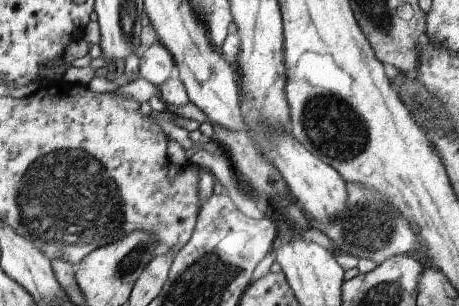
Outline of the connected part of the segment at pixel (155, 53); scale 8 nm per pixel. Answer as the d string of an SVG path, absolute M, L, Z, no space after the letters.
M157 41L145 48L139 67L140 76L158 87L164 80L176 74L176 64L172 54Z

